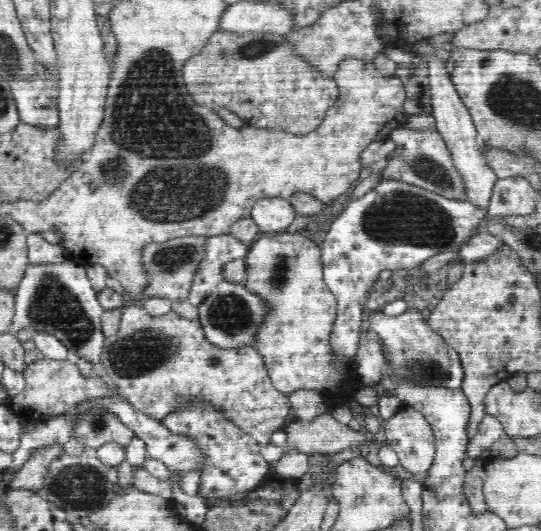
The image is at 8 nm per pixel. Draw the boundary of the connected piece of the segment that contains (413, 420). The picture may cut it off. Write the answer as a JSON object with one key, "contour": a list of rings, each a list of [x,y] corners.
{"contour":[[[402,404],[391,419],[381,422],[380,441],[398,454],[399,464],[413,475],[428,473],[435,458],[436,440],[424,415]]]}

